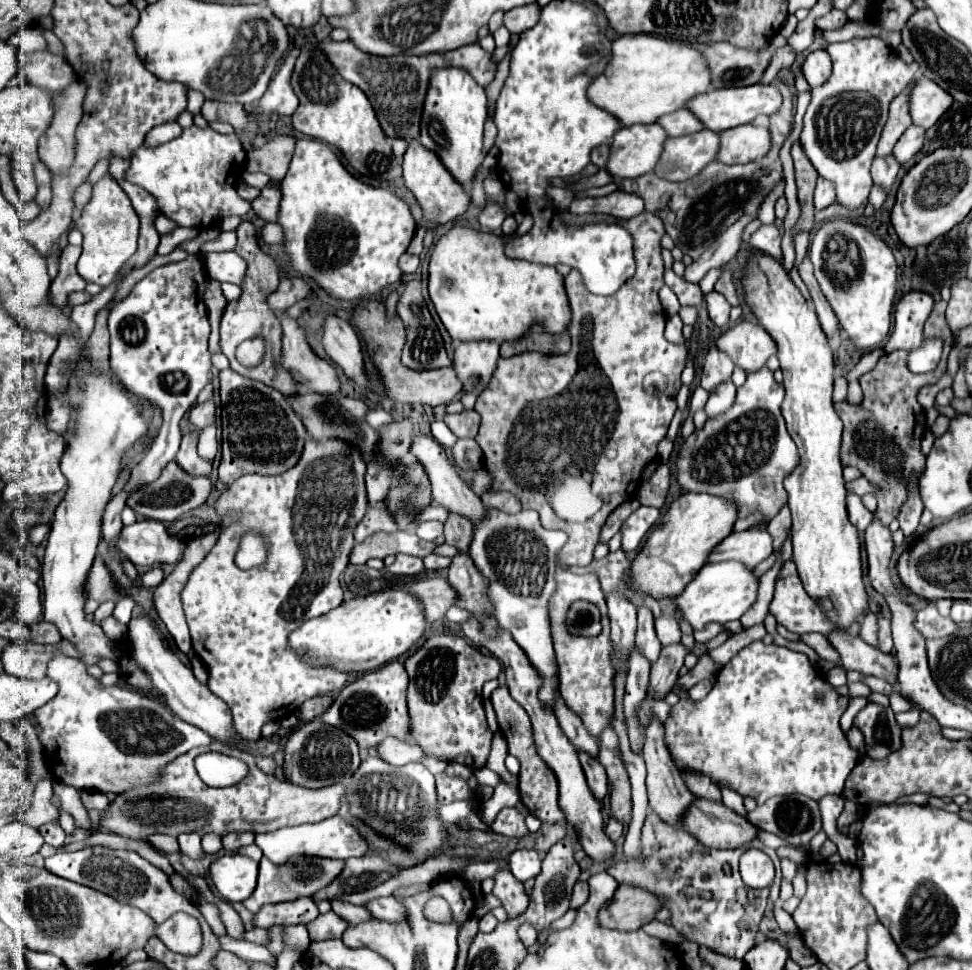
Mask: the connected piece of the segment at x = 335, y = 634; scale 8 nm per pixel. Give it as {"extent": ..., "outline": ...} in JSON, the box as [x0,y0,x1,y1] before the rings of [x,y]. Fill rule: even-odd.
{"extent":[288,589,426,673],"outline":[[[388,589],[378,595],[344,601],[330,613],[306,621],[288,635],[288,645],[312,665],[334,667],[346,673],[368,673],[408,653],[422,637],[424,629],[426,619],[422,615],[422,603],[406,591]]]}

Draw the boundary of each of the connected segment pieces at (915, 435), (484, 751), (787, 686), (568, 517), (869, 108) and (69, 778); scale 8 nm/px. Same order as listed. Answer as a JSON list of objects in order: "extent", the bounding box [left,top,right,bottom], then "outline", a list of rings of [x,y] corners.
[{"extent":[834,301,952,525],"outline":[[[944,301],[936,303],[934,311],[930,313],[924,325],[924,335],[940,335],[944,341],[944,353],[942,353],[940,365],[934,371],[912,373],[906,365],[908,353],[894,351],[890,355],[882,355],[876,367],[860,377],[860,385],[864,391],[864,399],[860,405],[834,403],[834,409],[844,423],[842,449],[846,451],[846,455],[842,457],[842,465],[858,467],[868,481],[880,487],[880,491],[876,493],[878,497],[876,515],[886,525],[898,515],[900,505],[908,497],[908,491],[906,491],[908,475],[914,469],[924,469],[926,457],[920,451],[920,439],[926,431],[926,417],[924,417],[924,409],[916,401],[916,393],[920,387],[928,383],[936,383],[946,369],[946,359],[952,345],[952,331],[946,323],[944,311],[946,311],[946,303]]]},{"extent":[404,633,502,769],"outline":[[[442,633],[442,635],[426,637],[424,645],[404,661],[404,667],[410,677],[408,683],[410,737],[422,747],[426,755],[434,759],[468,765],[472,769],[482,769],[486,765],[490,743],[492,743],[492,731],[488,729],[484,707],[482,707],[482,685],[500,675],[502,667],[498,659],[494,659],[492,655],[478,653],[478,649],[472,647],[464,637]]]},{"extent":[664,641,860,805],"outline":[[[754,641],[750,645],[746,645],[744,649],[740,649],[732,659],[730,663],[726,663],[720,673],[718,673],[718,679],[714,683],[714,691],[710,691],[702,701],[698,703],[692,703],[692,701],[686,701],[686,699],[680,699],[672,709],[670,709],[670,715],[666,719],[666,737],[664,737],[664,743],[672,755],[672,761],[678,769],[684,769],[684,771],[692,771],[692,773],[700,773],[700,775],[706,775],[712,779],[712,783],[716,783],[718,787],[730,787],[734,789],[736,793],[740,793],[742,797],[752,797],[756,799],[758,805],[762,805],[768,797],[774,797],[774,795],[792,795],[792,793],[802,793],[810,799],[816,799],[820,801],[822,797],[826,795],[840,795],[842,789],[844,789],[844,781],[846,777],[850,775],[850,771],[854,769],[854,765],[858,763],[860,759],[860,753],[858,749],[854,749],[848,739],[846,739],[846,733],[842,731],[840,727],[840,717],[842,713],[846,711],[848,707],[848,699],[838,695],[836,689],[822,677],[822,673],[808,661],[808,657],[804,653],[798,653],[798,651],[792,651],[788,647],[778,647],[778,645],[766,645],[762,641]]]},{"extent":[474,211,686,567],"outline":[[[570,211],[564,213],[562,217],[568,225],[586,225],[586,223],[618,223],[622,225],[634,241],[634,259],[636,259],[636,273],[620,287],[618,293],[610,295],[610,297],[598,297],[592,295],[582,281],[580,271],[572,269],[566,275],[566,293],[570,299],[570,307],[572,307],[572,321],[568,325],[568,333],[572,337],[572,351],[566,355],[556,355],[556,357],[546,357],[542,353],[530,351],[530,353],[522,353],[522,355],[514,355],[508,359],[500,359],[498,367],[494,371],[494,377],[490,381],[490,385],[486,387],[486,391],[476,399],[474,411],[480,415],[480,431],[476,435],[476,443],[482,447],[484,451],[484,469],[490,473],[492,477],[492,485],[490,491],[510,491],[518,497],[518,501],[522,503],[522,509],[536,509],[540,513],[542,525],[544,527],[552,527],[552,529],[562,529],[568,535],[568,541],[564,543],[564,547],[556,553],[556,559],[560,565],[566,567],[574,567],[574,565],[588,565],[592,561],[592,551],[596,547],[598,541],[598,533],[600,527],[604,525],[606,517],[624,501],[628,501],[632,497],[632,493],[636,495],[638,489],[638,479],[642,477],[644,467],[650,463],[650,459],[656,459],[656,445],[666,437],[668,433],[668,425],[672,421],[672,415],[676,411],[676,393],[682,385],[680,381],[680,373],[684,369],[684,359],[686,359],[686,345],[674,345],[668,343],[664,337],[664,325],[666,325],[666,313],[662,311],[662,305],[658,301],[658,291],[664,285],[664,265],[662,265],[662,245],[660,239],[664,237],[664,225],[662,221],[654,215],[654,213],[640,213],[632,219],[616,219],[612,215],[572,215]]]},{"extent":[800,39,918,209],"outline":[[[850,39],[846,43],[832,43],[826,47],[832,57],[832,75],[820,85],[812,89],[812,101],[804,115],[804,129],[800,135],[800,143],[810,157],[812,165],[816,167],[818,175],[834,181],[836,185],[836,199],[846,205],[848,209],[856,209],[866,203],[872,177],[870,177],[870,163],[876,155],[876,145],[880,139],[880,131],[888,117],[890,101],[918,75],[918,63],[904,63],[892,47],[888,47],[882,39]]]},{"extent":[34,653,212,793],"outline":[[[58,653],[48,667],[48,677],[58,683],[58,693],[46,705],[34,711],[34,721],[38,727],[38,739],[44,747],[44,761],[48,771],[56,781],[72,785],[76,789],[92,789],[100,793],[122,793],[130,787],[146,785],[160,779],[160,771],[174,757],[188,753],[194,747],[208,747],[212,743],[210,735],[202,729],[178,719],[160,697],[146,695],[134,689],[104,687],[98,679],[86,673],[84,663],[78,659]]]}]

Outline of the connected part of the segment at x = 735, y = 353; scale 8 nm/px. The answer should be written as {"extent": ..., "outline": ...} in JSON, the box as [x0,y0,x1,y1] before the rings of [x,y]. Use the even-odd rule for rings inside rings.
{"extent":[718,321,776,371],"outline":[[[740,321],[740,325],[730,327],[718,341],[720,351],[726,351],[732,361],[744,371],[758,371],[770,355],[776,353],[774,339],[758,325],[750,321]]]}

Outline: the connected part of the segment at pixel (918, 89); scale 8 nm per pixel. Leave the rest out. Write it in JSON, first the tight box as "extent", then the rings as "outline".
{"extent":[910,77,954,129],"outline":[[[918,77],[910,93],[910,115],[912,121],[924,129],[932,127],[954,103],[954,99],[926,77]]]}

